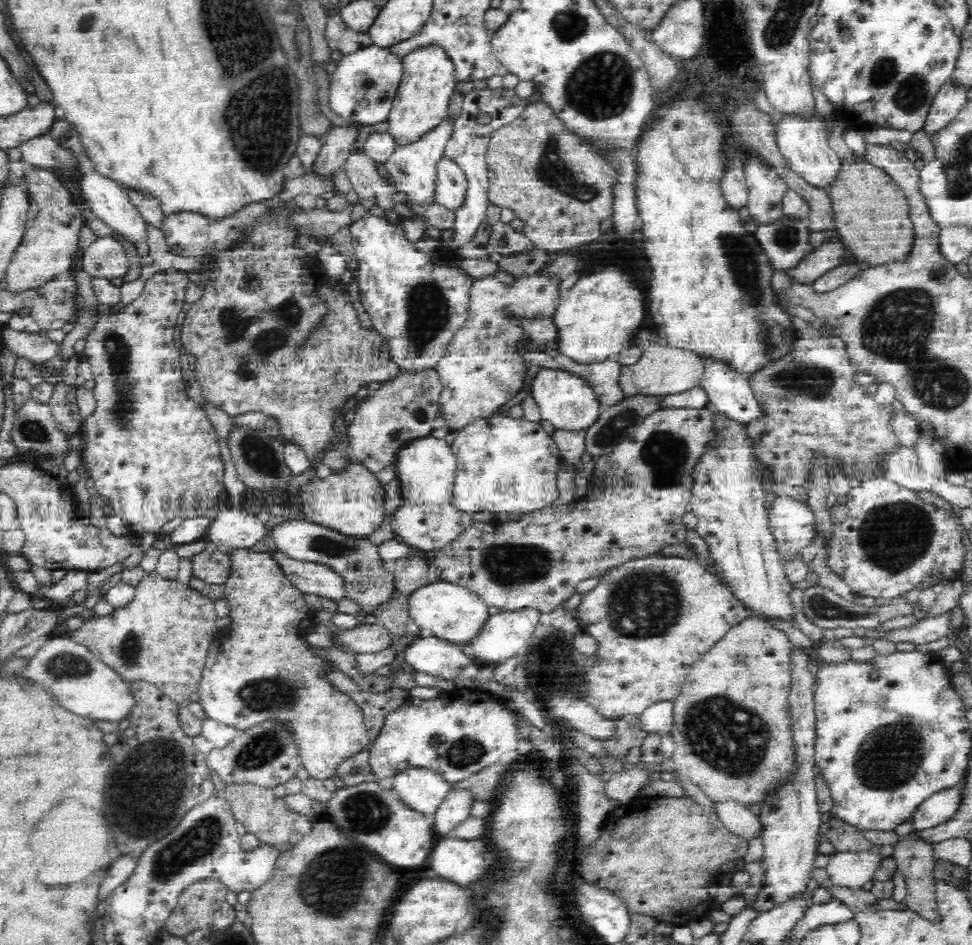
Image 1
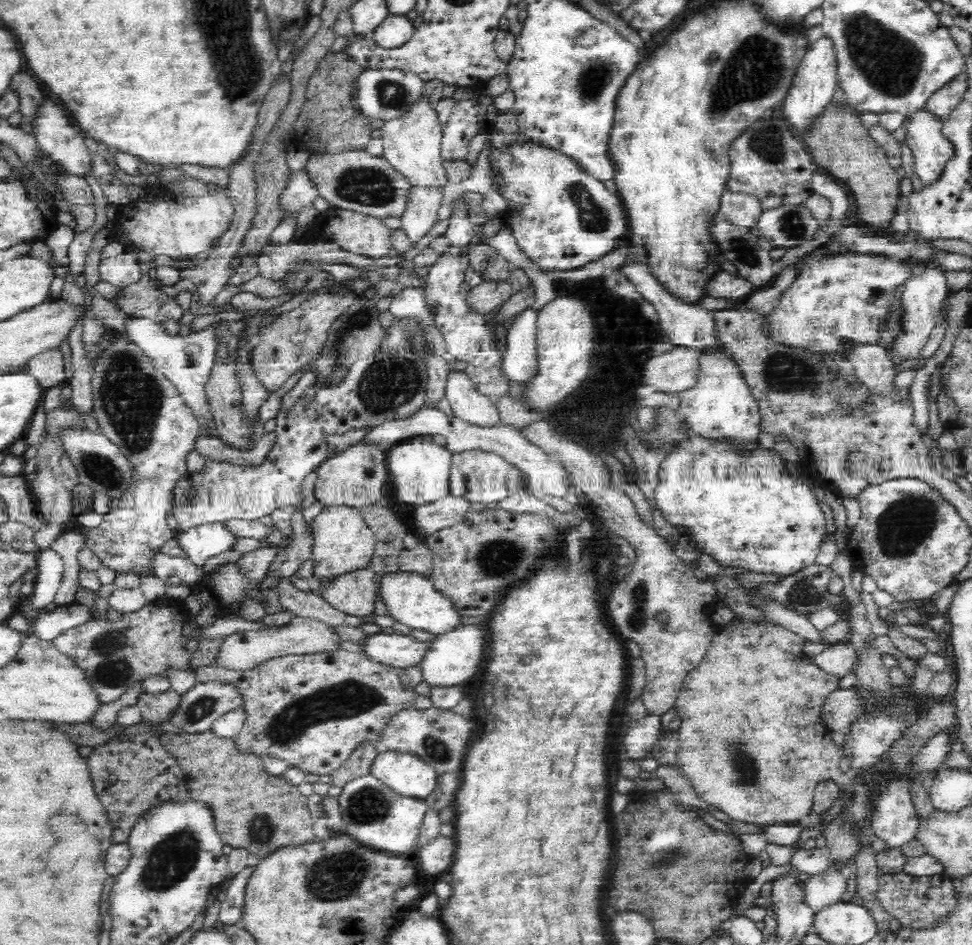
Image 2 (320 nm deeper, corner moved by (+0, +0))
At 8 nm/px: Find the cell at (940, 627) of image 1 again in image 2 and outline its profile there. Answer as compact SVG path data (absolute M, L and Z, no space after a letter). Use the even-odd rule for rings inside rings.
M848 639L832 645L827 644L826 648L811 661L824 671L842 678L856 664L856 648Z

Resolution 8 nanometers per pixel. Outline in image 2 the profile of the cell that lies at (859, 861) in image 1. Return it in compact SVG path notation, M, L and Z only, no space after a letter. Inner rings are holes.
M840 865L828 866L820 874L812 875L804 884L806 902L814 914L824 907L840 902L848 886L848 878L840 871Z

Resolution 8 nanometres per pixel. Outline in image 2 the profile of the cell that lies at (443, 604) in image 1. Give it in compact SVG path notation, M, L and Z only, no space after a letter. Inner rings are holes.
M400 571L396 574L384 574L381 576L379 591L388 615L411 629L418 628L433 636L440 636L452 632L462 622L462 615L454 607L450 597L434 588L430 579L420 574Z

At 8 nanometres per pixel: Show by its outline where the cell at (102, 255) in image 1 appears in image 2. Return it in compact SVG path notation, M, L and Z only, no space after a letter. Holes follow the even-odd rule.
M131 250L114 256L114 258L104 258L99 265L101 281L118 288L136 284L144 271Z

